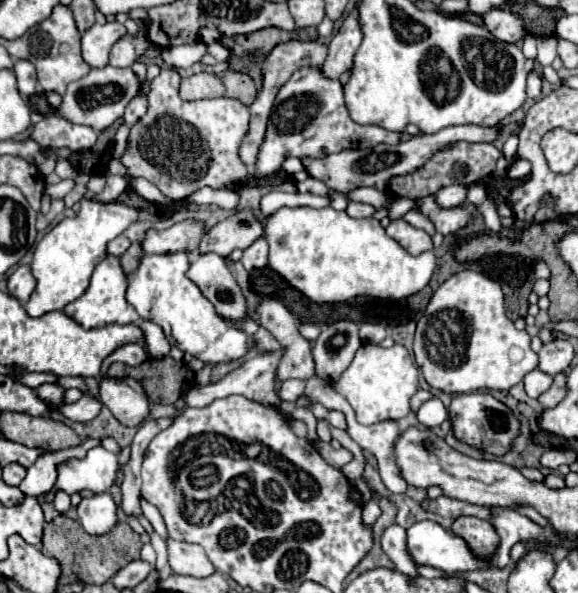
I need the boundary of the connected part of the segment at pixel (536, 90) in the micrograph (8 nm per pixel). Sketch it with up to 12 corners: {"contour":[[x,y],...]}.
{"contour":[[534,69],[528,73],[528,97],[538,99],[542,77]]}

